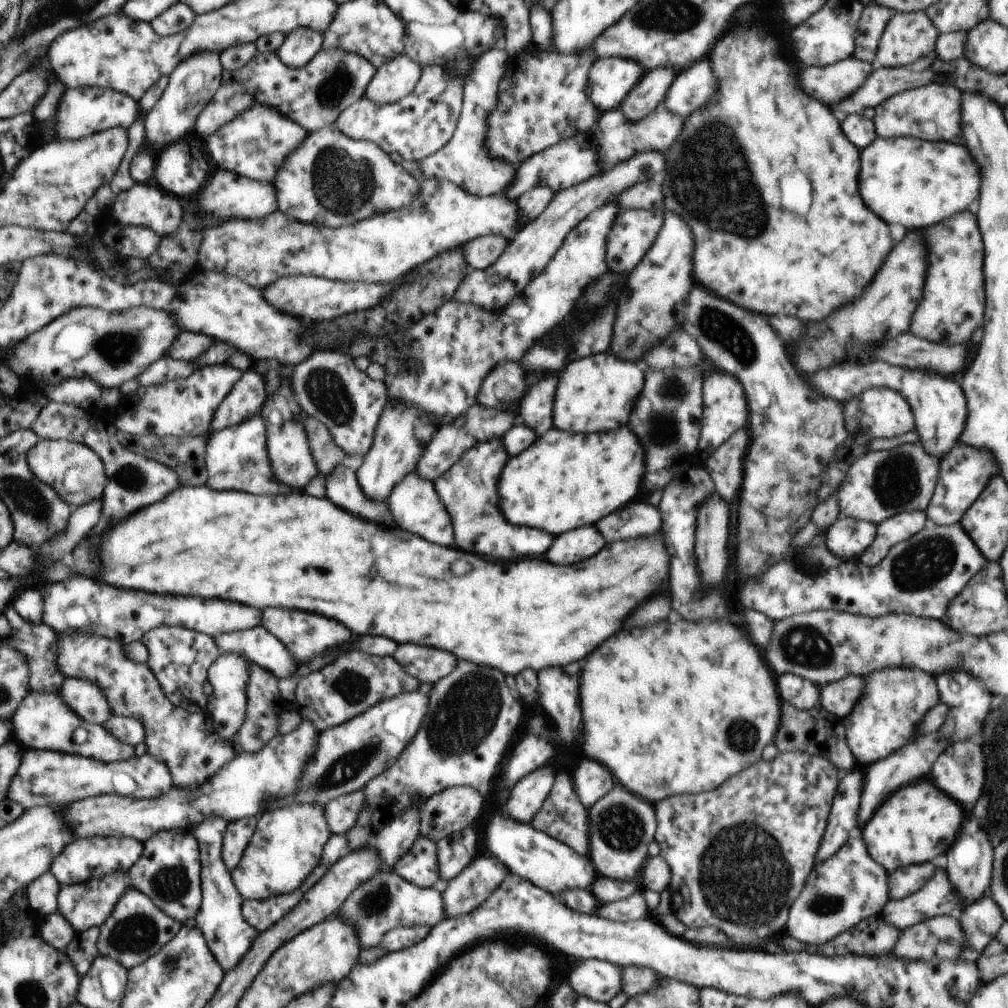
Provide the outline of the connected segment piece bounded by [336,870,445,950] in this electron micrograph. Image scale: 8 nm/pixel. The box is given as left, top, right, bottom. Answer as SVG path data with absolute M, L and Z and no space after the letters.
M380 870L356 887L336 914L356 930L361 950L368 950L380 946L383 936L397 926L435 927L444 920L445 908L441 887L422 888L404 880L394 871Z

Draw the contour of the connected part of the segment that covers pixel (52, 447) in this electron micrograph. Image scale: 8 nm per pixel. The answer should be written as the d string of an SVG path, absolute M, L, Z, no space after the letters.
M40 439L27 454L30 470L48 486L56 488L58 496L72 506L84 506L102 498L106 472L104 464L90 446L66 439Z

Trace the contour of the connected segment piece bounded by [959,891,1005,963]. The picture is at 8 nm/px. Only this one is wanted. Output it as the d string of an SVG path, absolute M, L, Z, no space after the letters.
M989 891L964 908L959 918L965 934L964 950L960 958L976 963L1004 921L1002 911Z

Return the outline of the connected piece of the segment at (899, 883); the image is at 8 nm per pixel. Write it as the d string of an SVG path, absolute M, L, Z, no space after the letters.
M922 863L889 873L890 899L903 899L918 892L935 875L936 869L932 863Z

